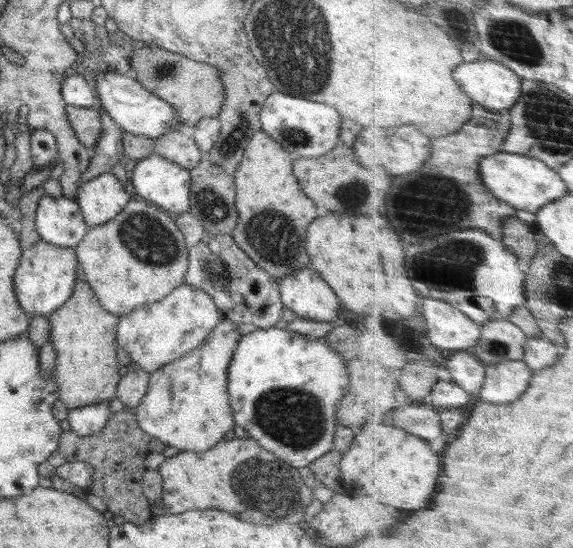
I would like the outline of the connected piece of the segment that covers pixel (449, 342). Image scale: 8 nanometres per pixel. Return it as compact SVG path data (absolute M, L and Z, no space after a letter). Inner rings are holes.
M427 297L423 302L423 306L430 340L436 346L446 348L446 350L474 350L475 346L478 346L480 339L483 337L483 325L481 323L476 322L459 307L440 299Z

